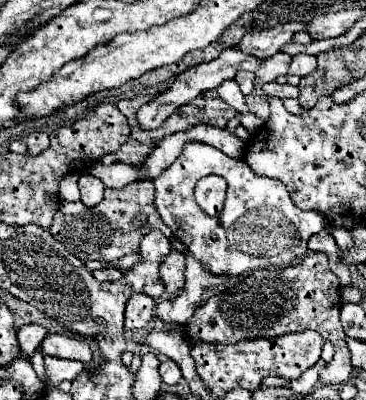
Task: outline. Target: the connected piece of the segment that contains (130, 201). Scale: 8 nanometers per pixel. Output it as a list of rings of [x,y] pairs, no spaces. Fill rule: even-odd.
[[[135,181],[123,189],[107,189],[105,199],[93,207],[93,213],[83,215],[63,215],[61,211],[55,213],[53,225],[49,227],[51,235],[61,241],[69,253],[79,257],[81,261],[117,261],[127,253],[139,252],[143,235],[152,227],[159,227],[163,233],[169,233],[169,227],[161,221],[155,205],[155,187],[151,181]],[[143,213],[147,217],[143,227],[135,227],[133,219]]]

